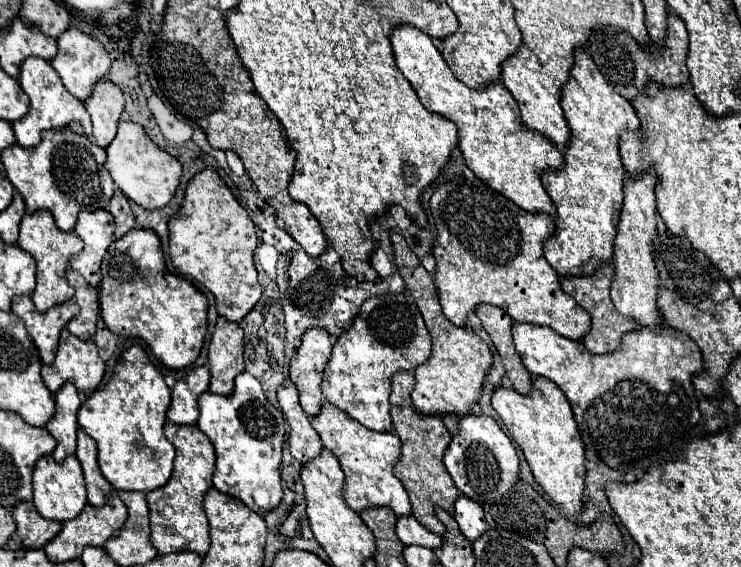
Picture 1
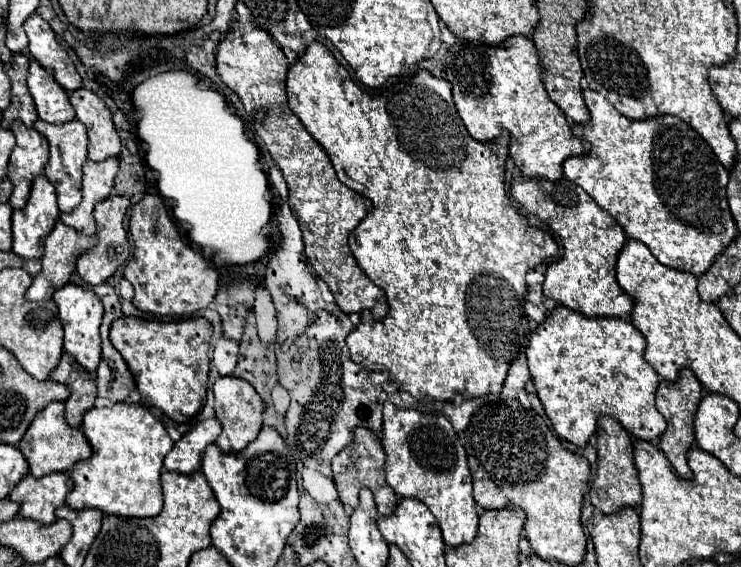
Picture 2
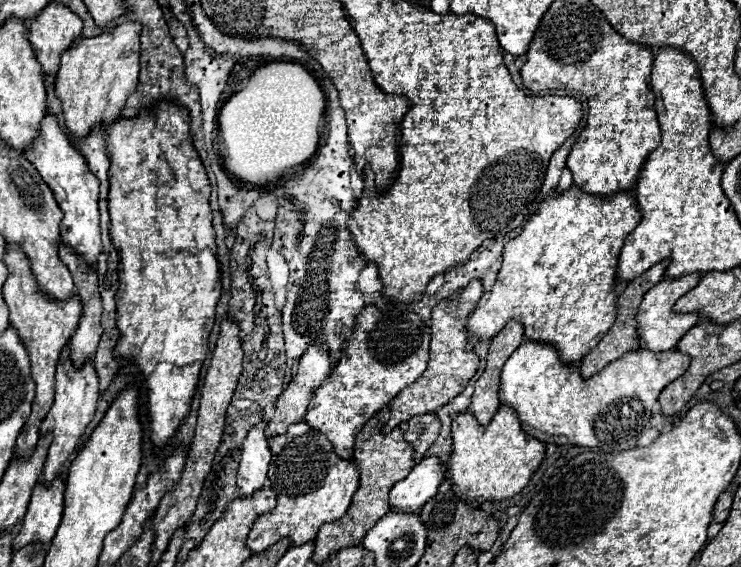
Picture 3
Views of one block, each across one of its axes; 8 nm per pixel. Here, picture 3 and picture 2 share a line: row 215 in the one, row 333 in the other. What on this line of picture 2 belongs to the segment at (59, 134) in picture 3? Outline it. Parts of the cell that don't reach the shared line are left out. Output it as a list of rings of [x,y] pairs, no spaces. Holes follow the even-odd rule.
[[[66,284],[62,288],[58,288],[54,292],[54,302],[58,306],[58,318],[62,322],[64,328],[64,350],[70,352],[70,356],[74,356],[74,360],[90,374],[96,372],[98,368],[98,360],[100,356],[100,322],[102,322],[102,304],[98,300],[98,296],[88,290],[82,288],[78,284]]]

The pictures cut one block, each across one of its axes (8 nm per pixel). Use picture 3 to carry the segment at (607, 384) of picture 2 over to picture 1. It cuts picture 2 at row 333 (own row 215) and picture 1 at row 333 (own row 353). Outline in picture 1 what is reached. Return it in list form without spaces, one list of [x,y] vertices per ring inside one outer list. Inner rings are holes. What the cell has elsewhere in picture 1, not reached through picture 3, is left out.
[[[458,178],[438,186],[430,198],[430,210],[438,228],[438,238],[432,252],[436,258],[434,282],[438,288],[442,310],[452,324],[466,326],[468,316],[476,314],[476,308],[480,304],[490,304],[508,312],[514,322],[548,326],[570,340],[584,340],[586,332],[590,332],[592,326],[590,314],[562,290],[560,276],[544,258],[544,242],[556,230],[552,216],[528,214],[506,196],[488,188],[482,180],[468,182],[466,178]]]

